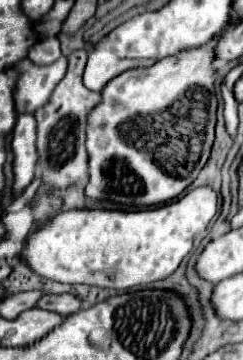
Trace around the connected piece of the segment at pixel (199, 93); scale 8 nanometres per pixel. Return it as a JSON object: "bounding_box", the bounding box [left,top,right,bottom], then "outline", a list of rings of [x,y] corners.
{"bounding_box":[85,41,217,211],"outline":[[[215,41],[193,51],[181,51],[145,69],[123,71],[103,87],[97,109],[87,115],[89,185],[85,197],[113,201],[121,205],[121,211],[139,211],[139,207],[157,207],[177,199],[197,179],[215,139],[217,99],[213,91],[215,69],[211,67]]]}

